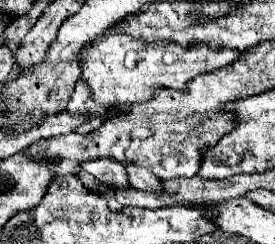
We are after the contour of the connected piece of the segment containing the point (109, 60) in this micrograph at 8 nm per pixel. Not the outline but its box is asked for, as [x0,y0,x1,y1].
[80,35,242,107]

